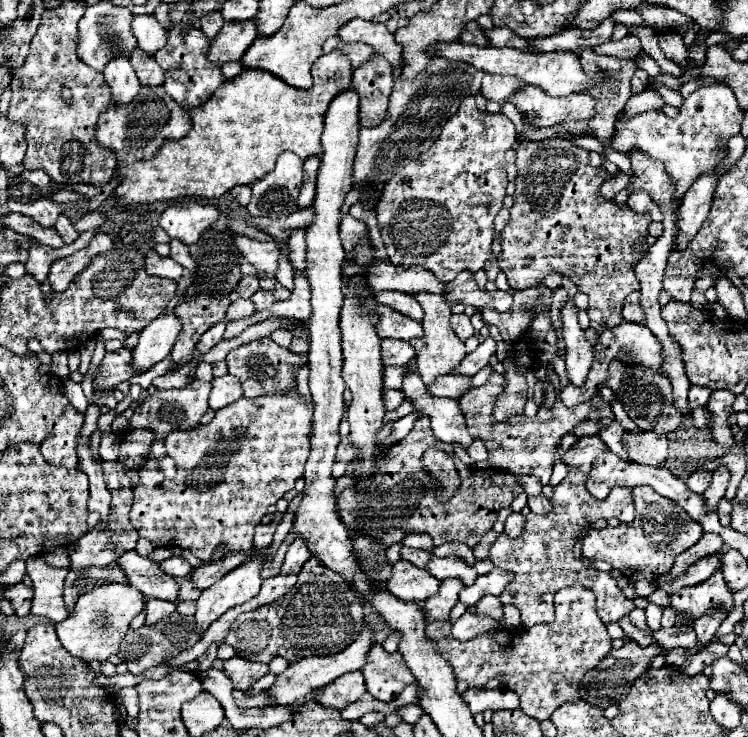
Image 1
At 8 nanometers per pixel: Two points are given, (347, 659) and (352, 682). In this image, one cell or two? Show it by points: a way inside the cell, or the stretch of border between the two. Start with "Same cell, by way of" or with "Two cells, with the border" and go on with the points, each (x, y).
Two cells, with the border (313, 696), (314, 692), (321, 691), (330, 682), (340, 678), (340, 676), (348, 672), (362, 670)

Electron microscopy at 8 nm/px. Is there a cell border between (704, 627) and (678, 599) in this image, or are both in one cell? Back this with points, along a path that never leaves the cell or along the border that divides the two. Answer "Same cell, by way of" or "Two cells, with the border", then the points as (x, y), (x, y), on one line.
Two cells, with the border (695, 619), (701, 618), (702, 616), (705, 616), (705, 613), (711, 612), (714, 608), (719, 607), (725, 608), (727, 613)

